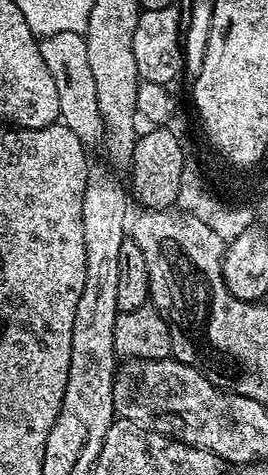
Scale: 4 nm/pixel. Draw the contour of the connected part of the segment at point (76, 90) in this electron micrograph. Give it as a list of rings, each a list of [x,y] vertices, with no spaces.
[[[80,32],[51,34],[40,37],[39,43],[43,54],[43,63],[47,66],[51,78],[55,82],[55,90],[59,94],[60,123],[68,126],[86,146],[100,145],[105,135],[105,123],[99,114],[99,100],[95,98],[95,78],[91,75],[91,66],[87,59],[87,42],[84,35]]]

